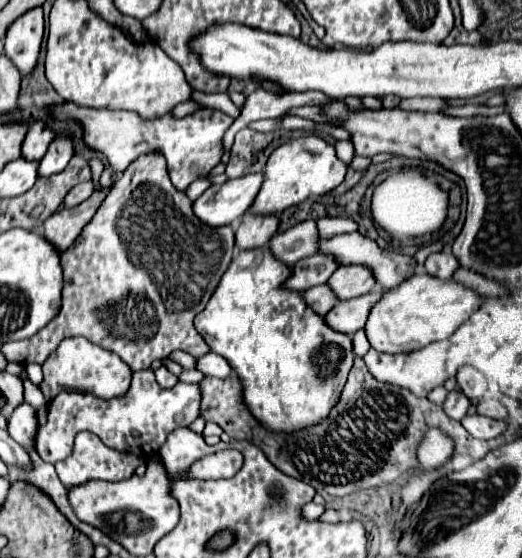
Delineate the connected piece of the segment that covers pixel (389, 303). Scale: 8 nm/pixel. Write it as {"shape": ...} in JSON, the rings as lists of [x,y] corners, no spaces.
{"shape":[[[427,272],[415,274],[399,288],[385,292],[385,296],[373,306],[365,332],[375,350],[387,354],[405,354],[421,350],[431,342],[449,338],[463,324],[463,318],[469,318],[479,306],[481,296],[465,284],[455,280],[439,280]]]}

